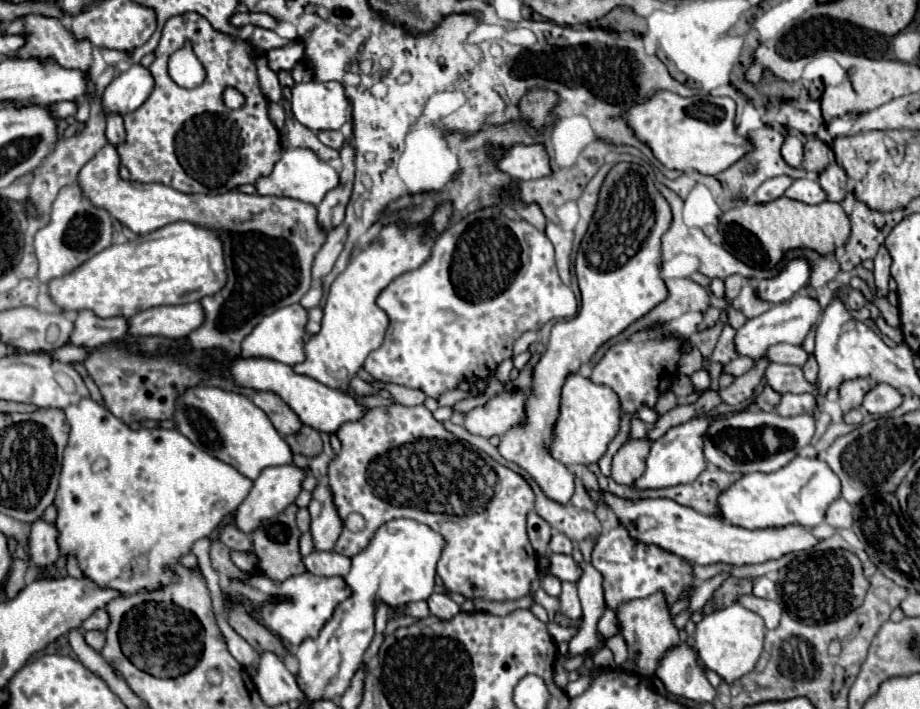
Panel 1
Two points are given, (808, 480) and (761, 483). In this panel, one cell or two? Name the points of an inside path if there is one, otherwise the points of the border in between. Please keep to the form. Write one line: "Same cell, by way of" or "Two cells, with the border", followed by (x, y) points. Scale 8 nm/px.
Same cell, by way of (784, 490)

